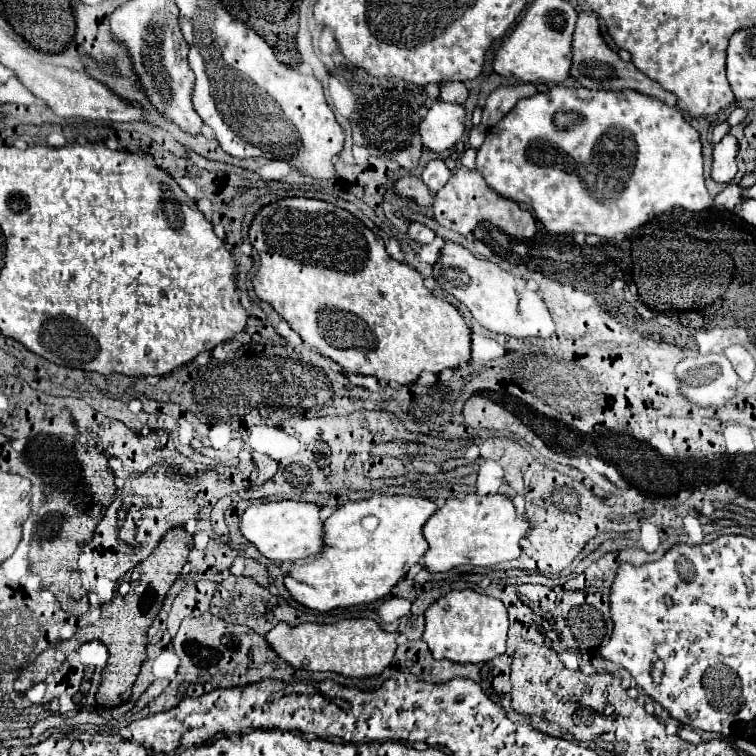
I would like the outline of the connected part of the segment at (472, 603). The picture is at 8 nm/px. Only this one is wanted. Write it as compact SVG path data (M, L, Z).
M470 588L452 590L438 598L426 610L426 630L424 640L434 658L448 658L452 662L488 662L506 650L508 614L506 606L498 598L478 594Z

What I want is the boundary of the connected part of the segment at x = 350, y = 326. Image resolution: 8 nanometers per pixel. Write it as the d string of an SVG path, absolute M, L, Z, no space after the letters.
M278 198L274 202L270 202L268 206L262 206L248 230L248 242L258 250L260 256L260 268L252 278L252 286L254 292L260 300L268 302L290 326L294 332L300 334L300 338L316 348L320 354L332 358L334 362L338 362L344 370L348 372L356 372L356 374L374 374L378 376L378 380L382 382L396 382L396 384L412 384L420 372L434 372L438 374L444 368L456 368L460 364L466 364L470 360L470 328L466 326L462 314L444 298L436 298L424 284L420 274L410 268L404 262L398 262L394 258L390 258L384 250L384 240L380 236L376 236L372 230L368 230L352 212L338 208L334 204L322 202L322 200L314 200L314 198Z

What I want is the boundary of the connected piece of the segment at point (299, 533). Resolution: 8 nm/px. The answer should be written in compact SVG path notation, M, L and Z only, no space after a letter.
M280 500L280 502L258 502L252 504L240 522L240 530L248 542L252 542L266 558L274 562L300 560L306 556L318 554L322 548L324 520L320 518L320 506L312 502L296 502L296 500Z

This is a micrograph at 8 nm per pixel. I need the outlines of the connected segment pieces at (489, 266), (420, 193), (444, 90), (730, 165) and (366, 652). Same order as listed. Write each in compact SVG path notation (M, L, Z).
M446 242L442 246L440 258L432 266L432 276L446 294L458 298L472 312L472 316L488 330L516 338L548 338L554 332L554 322L544 300L536 292L530 292L526 288L524 278L514 276L484 258L476 258L468 248L460 244Z
M402 176L396 184L394 184L394 190L400 194L400 198L406 198L406 200L414 200L418 202L420 206L430 206L432 200L434 200L434 194L426 188L426 184L416 178L416 176Z
M446 82L444 86L440 86L440 98L446 102L464 104L468 98L468 90L462 82Z
M726 134L714 146L714 164L712 164L712 178L716 182L728 182L736 176L736 154L738 142L732 134Z
M344 618L334 624L304 622L290 626L286 622L276 624L266 634L268 644L294 668L306 670L330 670L346 678L364 678L380 674L394 658L398 632L382 630L372 618Z

